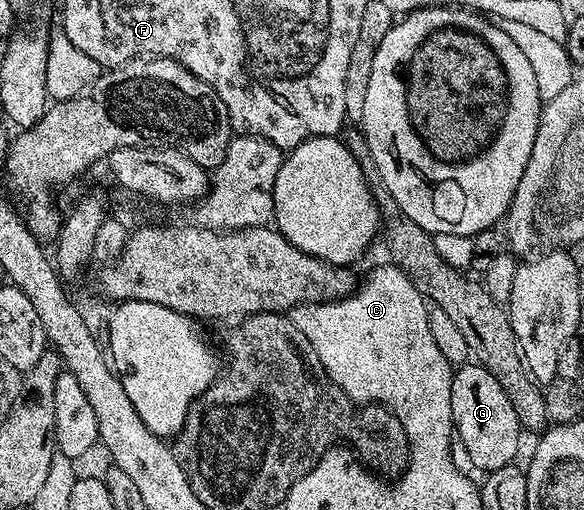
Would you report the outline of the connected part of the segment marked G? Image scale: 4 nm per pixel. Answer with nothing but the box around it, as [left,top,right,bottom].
[451,362,523,474]

